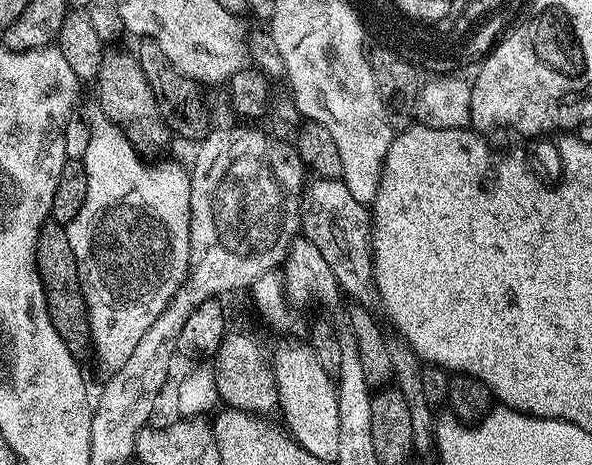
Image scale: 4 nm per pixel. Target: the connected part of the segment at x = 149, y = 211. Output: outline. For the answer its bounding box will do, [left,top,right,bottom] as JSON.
[66,120,190,372]

